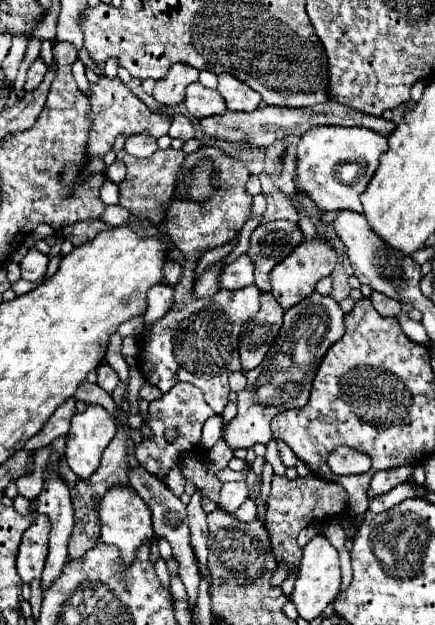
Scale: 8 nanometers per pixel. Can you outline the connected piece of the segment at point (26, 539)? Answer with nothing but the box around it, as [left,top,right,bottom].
[16,515,50,583]

